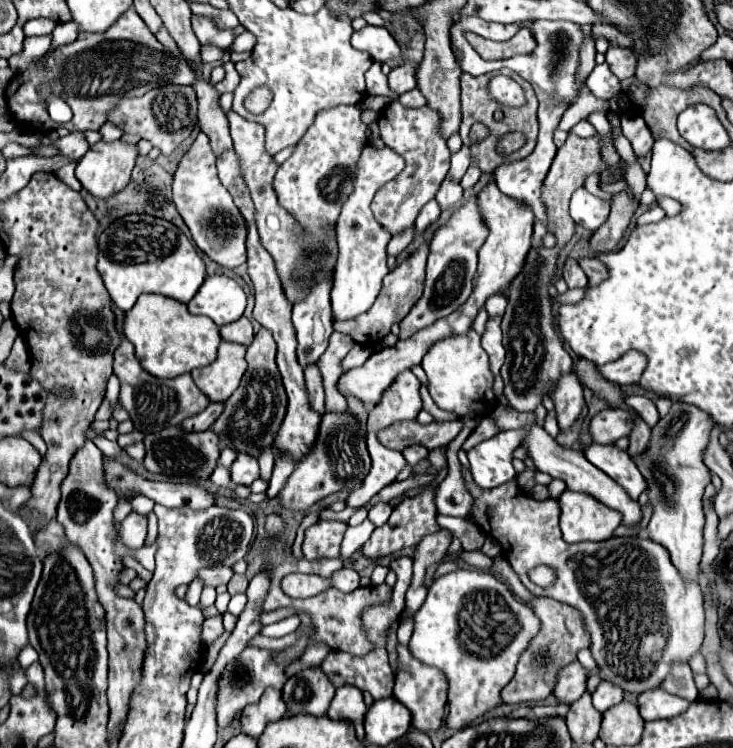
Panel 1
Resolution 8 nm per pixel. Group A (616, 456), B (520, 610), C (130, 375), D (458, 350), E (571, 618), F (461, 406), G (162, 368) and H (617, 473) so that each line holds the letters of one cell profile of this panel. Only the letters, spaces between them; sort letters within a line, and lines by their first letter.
A H
B
C
D F
E
G

